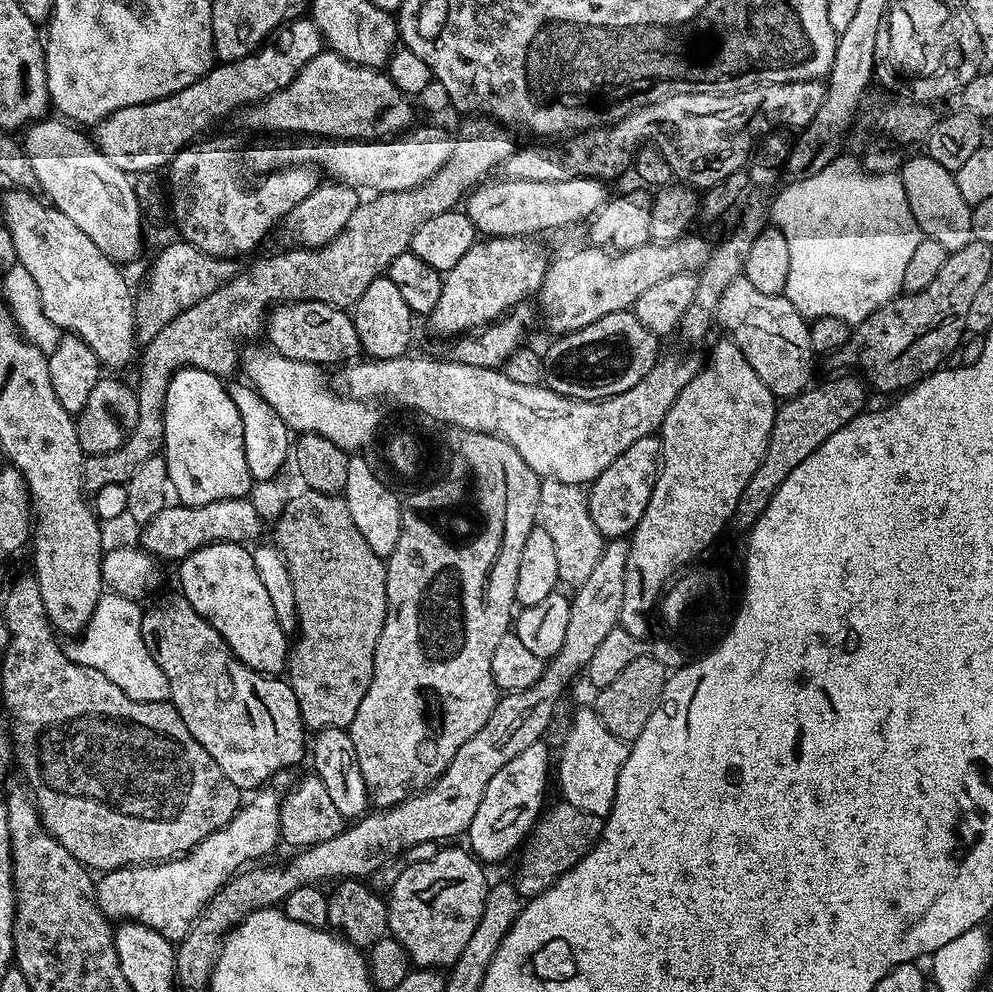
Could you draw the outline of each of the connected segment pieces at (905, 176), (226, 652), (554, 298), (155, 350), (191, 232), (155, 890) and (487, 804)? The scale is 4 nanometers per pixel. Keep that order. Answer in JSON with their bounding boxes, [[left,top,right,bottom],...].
[[900,154,973,251],[142,591,306,790],[538,234,710,334],[84,118,518,494],[166,136,322,258],[95,790,281,942],[466,742,548,866]]

